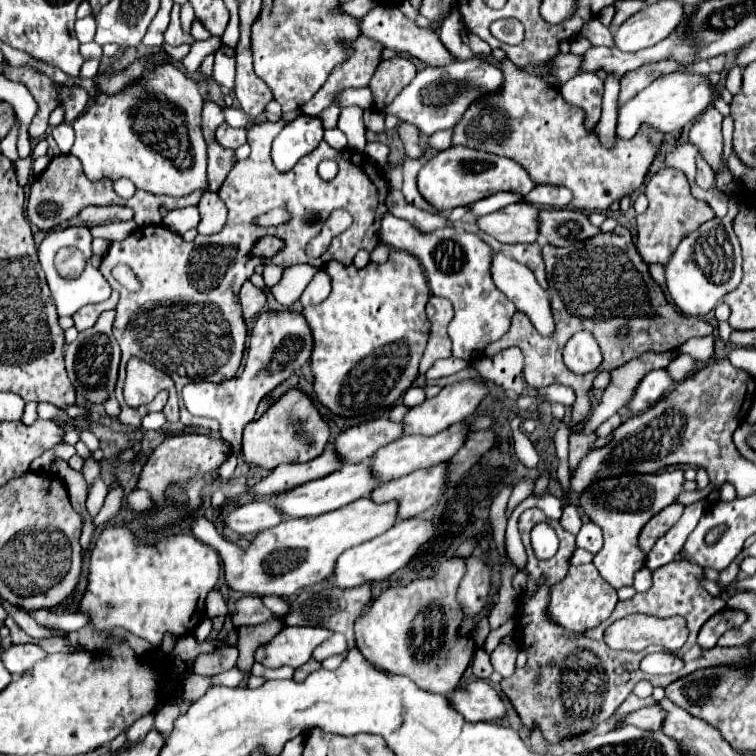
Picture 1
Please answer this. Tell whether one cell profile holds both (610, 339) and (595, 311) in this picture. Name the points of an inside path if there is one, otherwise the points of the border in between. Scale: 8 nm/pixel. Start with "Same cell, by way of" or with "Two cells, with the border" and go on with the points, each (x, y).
Same cell, by way of (600, 325)

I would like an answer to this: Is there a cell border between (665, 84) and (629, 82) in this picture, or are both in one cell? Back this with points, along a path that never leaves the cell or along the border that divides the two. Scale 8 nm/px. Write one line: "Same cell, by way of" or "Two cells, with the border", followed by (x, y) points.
Two cells, with the border (618, 107), (636, 97), (638, 93), (642, 92), (642, 89), (648, 87), (660, 75), (672, 73), (672, 71), (677, 71), (681, 68)

